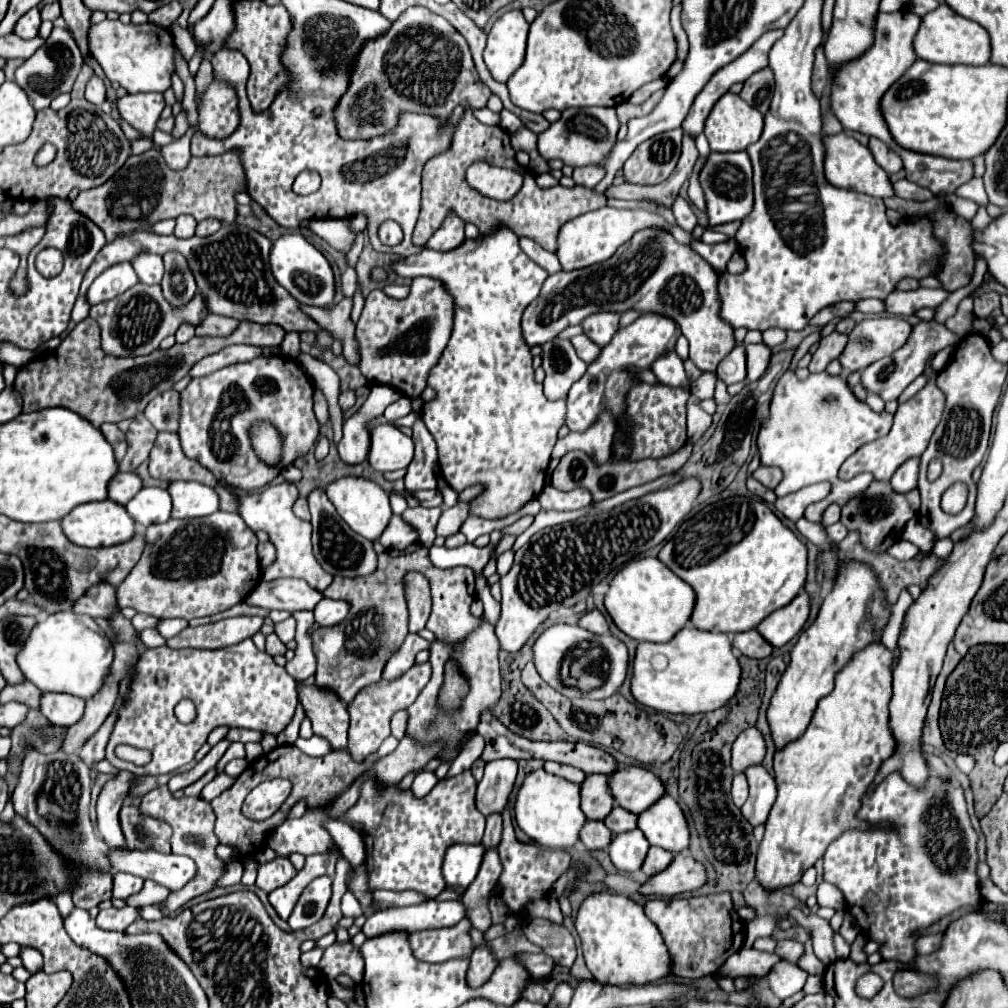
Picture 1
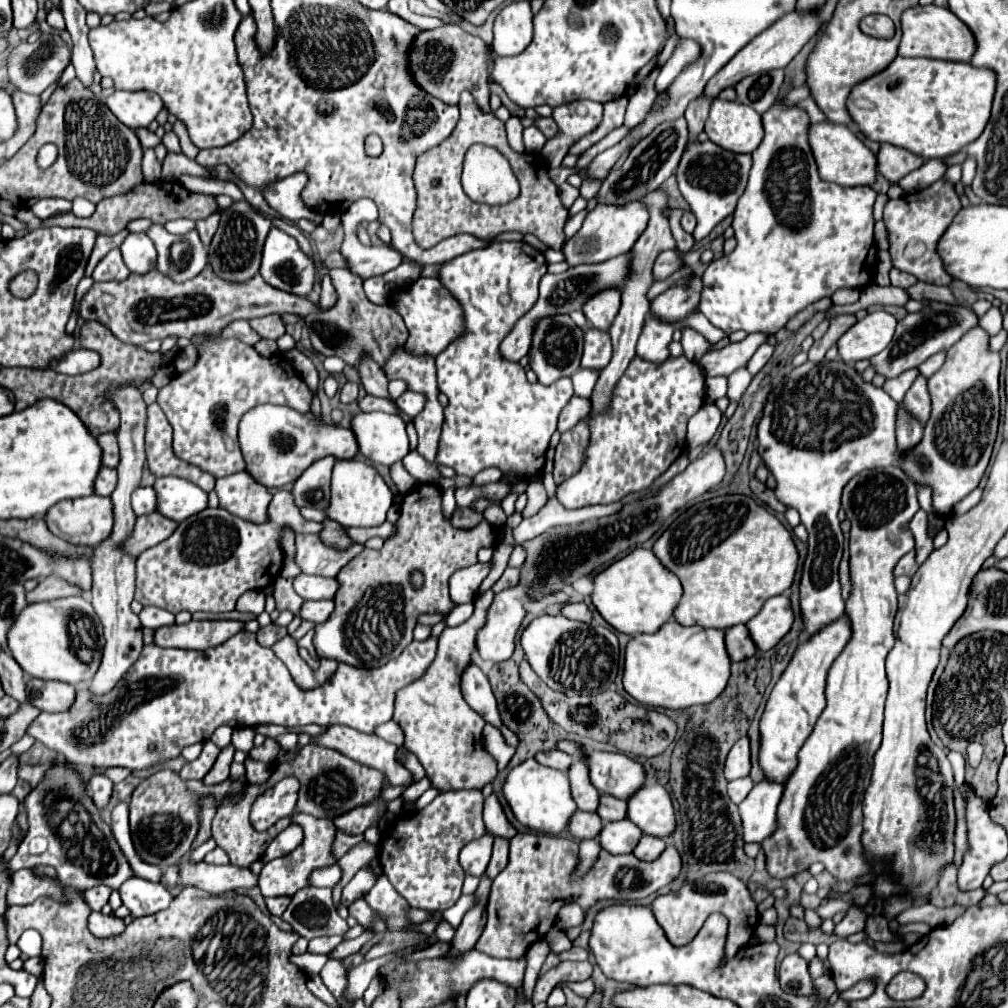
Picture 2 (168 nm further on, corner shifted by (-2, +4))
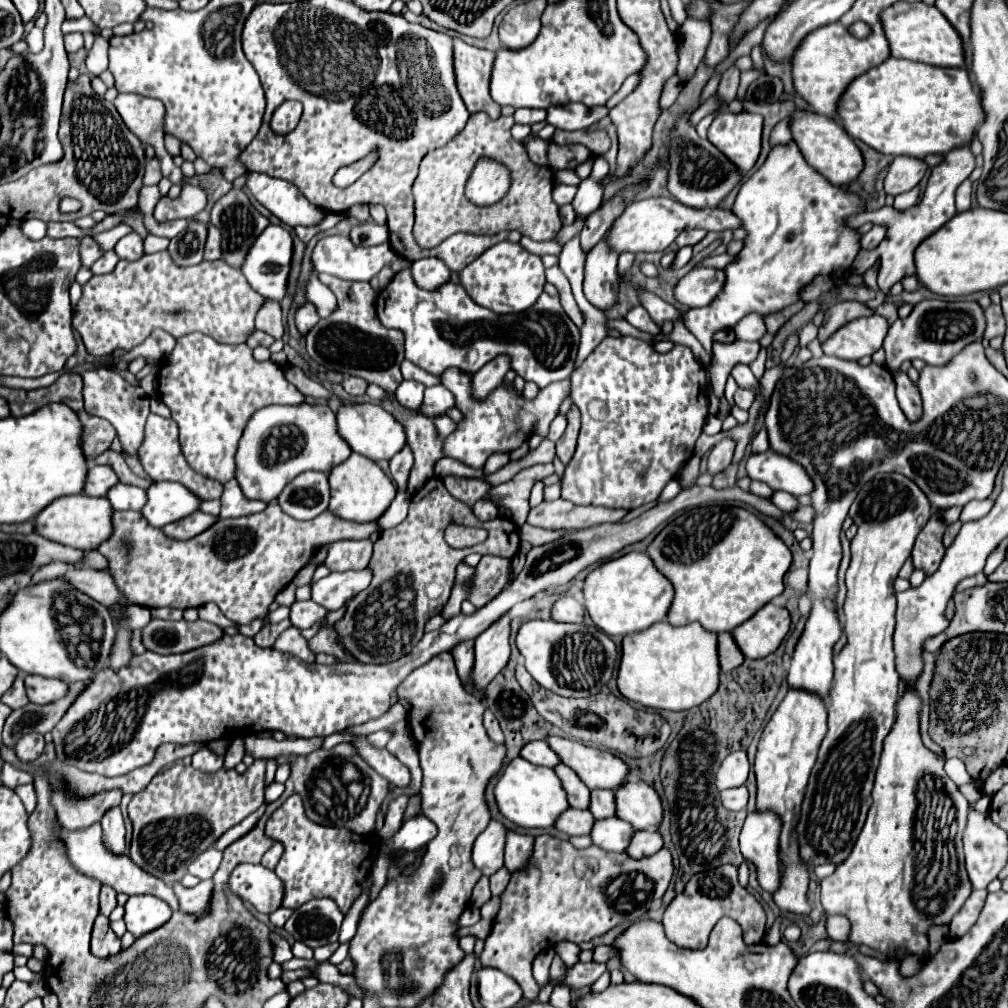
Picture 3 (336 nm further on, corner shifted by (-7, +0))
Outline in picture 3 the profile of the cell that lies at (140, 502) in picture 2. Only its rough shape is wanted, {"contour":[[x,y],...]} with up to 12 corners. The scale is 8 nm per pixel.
{"contour":[[116,484],[108,492],[114,510],[140,510],[144,488]]}

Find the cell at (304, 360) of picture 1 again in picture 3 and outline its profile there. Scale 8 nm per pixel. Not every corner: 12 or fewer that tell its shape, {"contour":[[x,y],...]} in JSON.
{"contour":[[302,472],[280,494],[296,520],[312,520],[330,500],[326,472]]}

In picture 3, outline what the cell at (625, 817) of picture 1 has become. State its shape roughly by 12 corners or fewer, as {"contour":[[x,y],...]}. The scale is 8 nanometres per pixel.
{"contour":[[592,790],[590,812],[596,820],[616,816],[612,790]]}

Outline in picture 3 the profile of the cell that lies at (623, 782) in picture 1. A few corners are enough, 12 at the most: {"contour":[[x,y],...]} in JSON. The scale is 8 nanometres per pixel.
{"contour":[[550,736],[590,790],[616,790],[630,768],[612,752]]}

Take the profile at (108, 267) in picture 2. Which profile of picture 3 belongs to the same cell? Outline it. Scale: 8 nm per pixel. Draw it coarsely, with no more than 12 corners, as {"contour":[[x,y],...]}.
{"contour":[[108,250],[90,270],[92,274],[108,274],[120,258]]}

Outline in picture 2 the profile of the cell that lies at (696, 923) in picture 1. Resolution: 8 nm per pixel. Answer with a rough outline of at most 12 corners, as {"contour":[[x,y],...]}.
{"contour":[[731,872],[655,898],[673,946],[689,944],[709,914],[729,920],[725,956],[749,942],[757,902]]}

